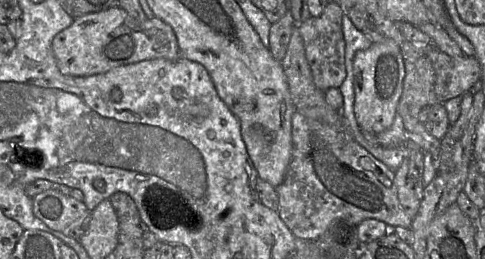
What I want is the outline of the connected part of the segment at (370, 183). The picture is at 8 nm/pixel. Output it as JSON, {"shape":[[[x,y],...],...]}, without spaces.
{"shape":[[[296,112],[292,117],[293,151],[291,161],[283,182],[276,188],[279,205],[278,214],[298,239],[298,241],[315,241],[336,221],[345,221],[358,225],[365,219],[376,219],[386,223],[390,228],[411,228],[413,219],[401,208],[395,171],[375,158],[356,141],[345,142],[342,135],[327,125],[305,117]]]}

